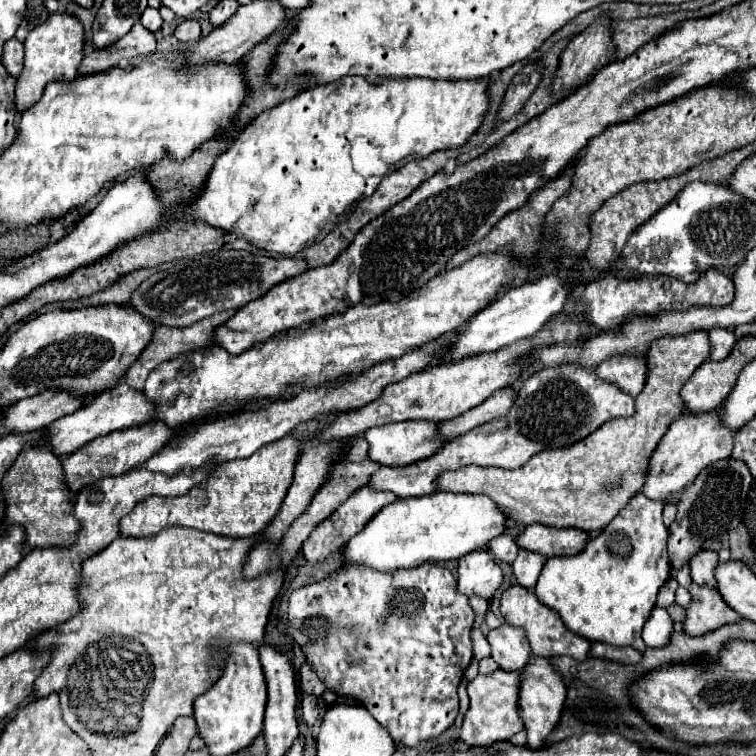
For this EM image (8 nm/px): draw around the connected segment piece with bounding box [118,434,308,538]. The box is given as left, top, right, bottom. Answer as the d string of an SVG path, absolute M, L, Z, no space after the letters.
M288 434L262 446L252 458L218 466L206 476L206 480L192 486L184 496L146 496L132 508L130 514L120 520L120 534L152 536L166 526L178 524L228 538L256 536L280 510L280 504L294 478L294 466L306 448L306 442L308 440L304 438Z

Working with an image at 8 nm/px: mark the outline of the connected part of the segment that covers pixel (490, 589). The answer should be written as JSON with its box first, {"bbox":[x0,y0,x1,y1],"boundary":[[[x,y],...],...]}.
{"bbox":[458,550,502,600],"boundary":[[[476,550],[458,560],[458,592],[490,600],[502,584],[502,570],[486,550]]]}

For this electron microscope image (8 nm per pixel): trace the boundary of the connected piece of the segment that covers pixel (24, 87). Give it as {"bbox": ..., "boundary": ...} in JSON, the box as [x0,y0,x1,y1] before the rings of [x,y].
{"bbox":[16,12,84,112],"boundary":[[[54,12],[50,18],[36,26],[24,40],[24,72],[16,84],[16,108],[18,112],[28,110],[44,92],[44,86],[52,80],[72,82],[78,74],[78,66],[84,58],[84,26],[72,14]]]}

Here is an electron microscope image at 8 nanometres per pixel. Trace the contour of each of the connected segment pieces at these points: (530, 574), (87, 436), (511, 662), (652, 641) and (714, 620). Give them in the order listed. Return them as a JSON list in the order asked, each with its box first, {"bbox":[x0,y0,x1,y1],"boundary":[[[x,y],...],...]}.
[{"bbox":[512,550,546,588],"boundary":[[[520,550],[518,558],[512,562],[512,568],[514,568],[514,574],[516,574],[518,582],[524,588],[534,588],[544,562],[546,562],[544,556],[534,554],[530,550]]]},{"bbox":[42,382,150,458],"boundary":[[[120,382],[116,388],[100,392],[98,396],[88,400],[86,406],[82,406],[74,414],[62,416],[60,420],[54,420],[52,424],[48,424],[44,428],[42,444],[48,450],[52,450],[52,454],[62,458],[62,456],[68,456],[74,450],[82,448],[84,444],[88,444],[90,440],[94,440],[98,436],[104,436],[104,434],[114,432],[114,430],[124,430],[124,428],[144,424],[146,422],[146,412],[150,412],[150,404],[146,404],[144,392],[138,392],[130,386],[126,386],[124,382]]]},{"bbox":[488,624,530,670],"boundary":[[[502,624],[488,634],[492,646],[492,658],[502,670],[522,670],[530,660],[530,644],[518,628]]]},{"bbox":[642,606,674,648],"boundary":[[[656,606],[650,614],[650,620],[646,622],[646,628],[642,632],[642,640],[648,648],[664,648],[670,644],[670,636],[674,632],[674,622],[668,616],[668,612],[660,606]]]},{"bbox":[684,584,742,636],"boundary":[[[692,584],[690,594],[692,594],[692,604],[688,608],[688,616],[684,622],[686,634],[704,636],[726,624],[742,622],[742,616],[738,616],[738,612],[734,612],[722,600],[718,590]]]}]

